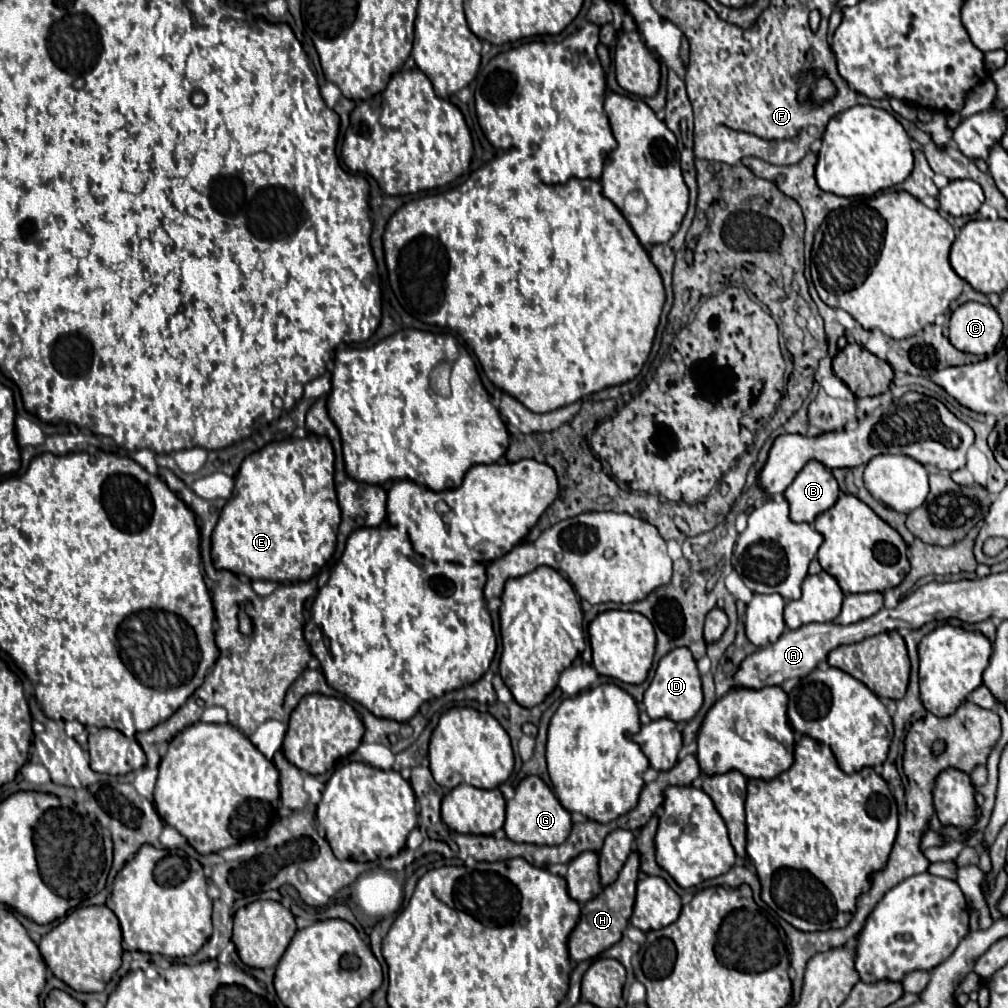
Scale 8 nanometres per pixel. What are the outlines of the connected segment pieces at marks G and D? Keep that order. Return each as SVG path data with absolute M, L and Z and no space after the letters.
M527 776L515 790L515 798L507 802L507 818L503 826L513 842L527 842L537 846L563 844L571 832L571 814L559 804L551 788L539 776Z
M675 648L667 656L659 660L659 666L655 670L655 676L645 690L645 712L649 714L651 720L659 718L669 718L673 722L689 722L701 708L703 704L703 692L701 692L701 678L695 666L693 656L689 656L687 648Z

